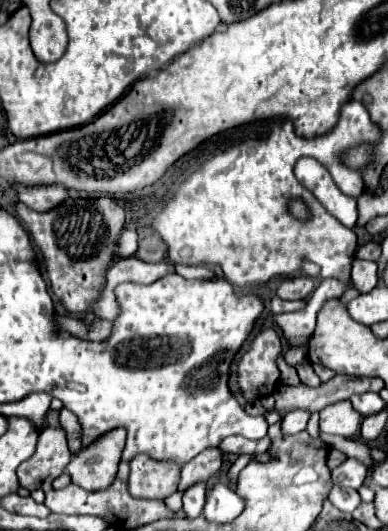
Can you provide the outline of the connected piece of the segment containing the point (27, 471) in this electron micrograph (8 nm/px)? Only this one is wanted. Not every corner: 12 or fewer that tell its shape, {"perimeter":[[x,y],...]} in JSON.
{"perimeter":[[45,428],[17,470],[21,486],[55,492],[71,460],[66,433]]}

